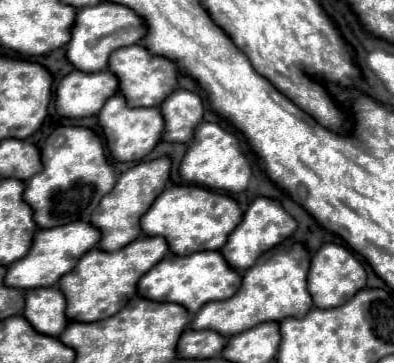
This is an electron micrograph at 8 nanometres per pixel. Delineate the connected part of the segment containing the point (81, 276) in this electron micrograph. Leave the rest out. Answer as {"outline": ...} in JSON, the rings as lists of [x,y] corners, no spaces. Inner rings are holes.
{"outline":[[[139,236],[117,252],[101,252],[101,248],[89,250],[77,266],[59,280],[59,288],[67,300],[67,318],[71,322],[95,322],[117,314],[125,302],[137,294],[139,278],[163,260],[167,252],[169,244],[161,236]]]}

